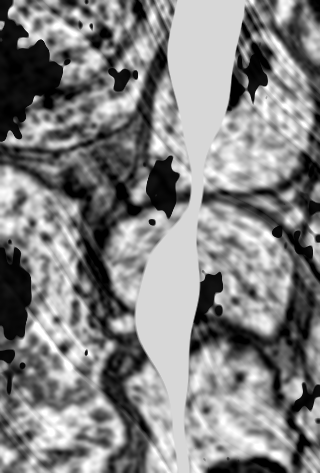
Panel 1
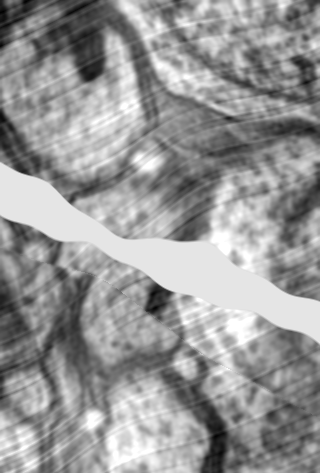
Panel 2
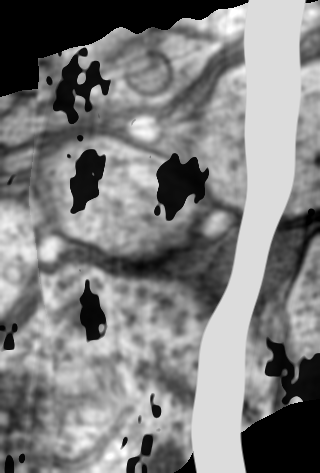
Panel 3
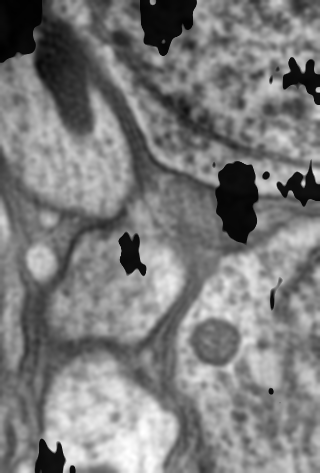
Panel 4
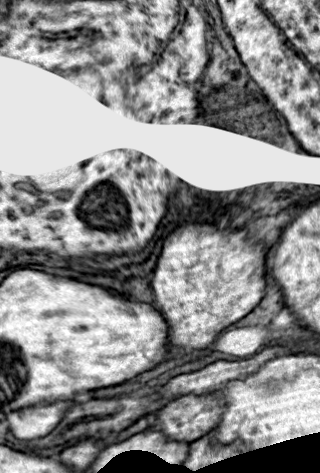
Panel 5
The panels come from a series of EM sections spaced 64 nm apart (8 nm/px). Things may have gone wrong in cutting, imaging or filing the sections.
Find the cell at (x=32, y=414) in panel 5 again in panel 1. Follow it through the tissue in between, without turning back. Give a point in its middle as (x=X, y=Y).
(x=310, y=461)

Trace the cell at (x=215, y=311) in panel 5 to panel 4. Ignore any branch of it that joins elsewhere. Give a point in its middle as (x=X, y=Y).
(x=118, y=291)

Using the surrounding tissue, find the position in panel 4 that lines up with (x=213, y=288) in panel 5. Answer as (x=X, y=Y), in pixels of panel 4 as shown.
(x=114, y=270)

